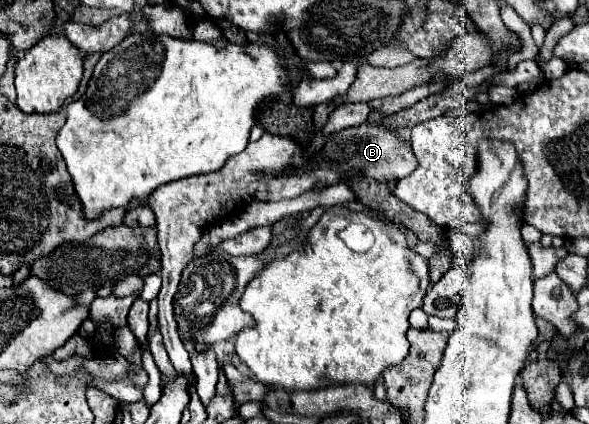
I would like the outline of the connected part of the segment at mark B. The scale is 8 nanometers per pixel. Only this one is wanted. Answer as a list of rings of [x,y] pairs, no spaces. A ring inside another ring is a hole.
[[[363,121],[359,127],[347,127],[331,133],[327,143],[313,155],[305,157],[305,147],[297,145],[291,137],[277,137],[263,133],[259,141],[253,141],[243,149],[243,153],[229,157],[227,165],[219,173],[201,173],[199,177],[183,177],[183,181],[173,181],[171,185],[159,185],[149,197],[149,207],[157,217],[155,229],[159,231],[159,251],[163,287],[159,293],[159,325],[161,335],[169,353],[169,359],[179,373],[193,373],[189,353],[177,333],[177,321],[173,319],[173,297],[177,293],[177,283],[181,269],[193,259],[193,245],[199,241],[201,233],[211,225],[223,221],[231,213],[239,211],[245,199],[259,201],[281,201],[299,197],[319,185],[337,185],[351,177],[371,177],[381,183],[393,183],[417,169],[417,157],[411,149],[409,129],[387,129],[381,123],[371,125]],[[197,221],[197,225],[195,225]]]

